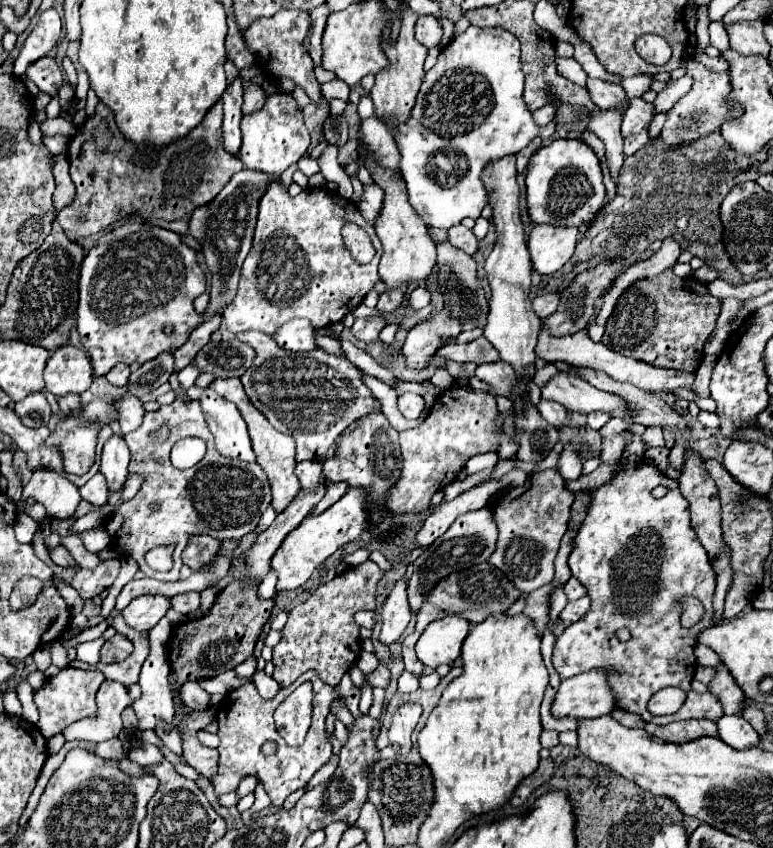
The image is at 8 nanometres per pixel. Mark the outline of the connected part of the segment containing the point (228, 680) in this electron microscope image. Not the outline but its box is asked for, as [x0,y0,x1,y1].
[198,671,248,695]

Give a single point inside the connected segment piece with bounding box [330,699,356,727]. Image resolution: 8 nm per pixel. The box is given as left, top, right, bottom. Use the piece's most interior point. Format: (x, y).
(344, 715)

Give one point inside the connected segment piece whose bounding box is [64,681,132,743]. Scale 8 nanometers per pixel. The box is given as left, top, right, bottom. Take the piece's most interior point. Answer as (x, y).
(112, 697)

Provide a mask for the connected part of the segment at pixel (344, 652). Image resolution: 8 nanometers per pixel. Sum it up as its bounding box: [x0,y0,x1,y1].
[274,561,382,685]

